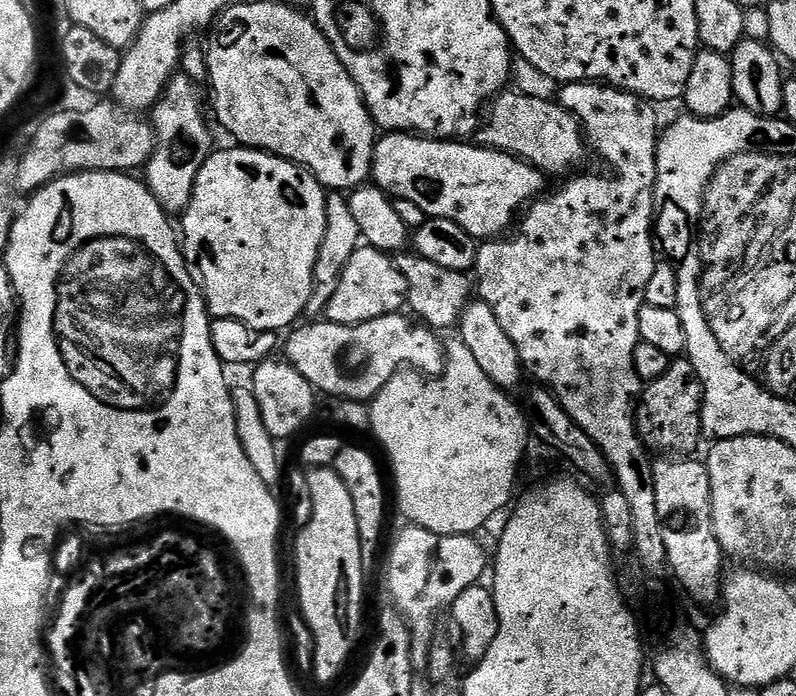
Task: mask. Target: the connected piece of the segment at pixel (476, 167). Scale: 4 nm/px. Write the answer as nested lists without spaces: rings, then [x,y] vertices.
[[[411,132],[381,135],[372,155],[371,179],[389,197],[415,202],[425,217],[458,222],[477,242],[487,242],[513,227],[521,209],[545,191],[546,176],[509,152],[468,143]]]

